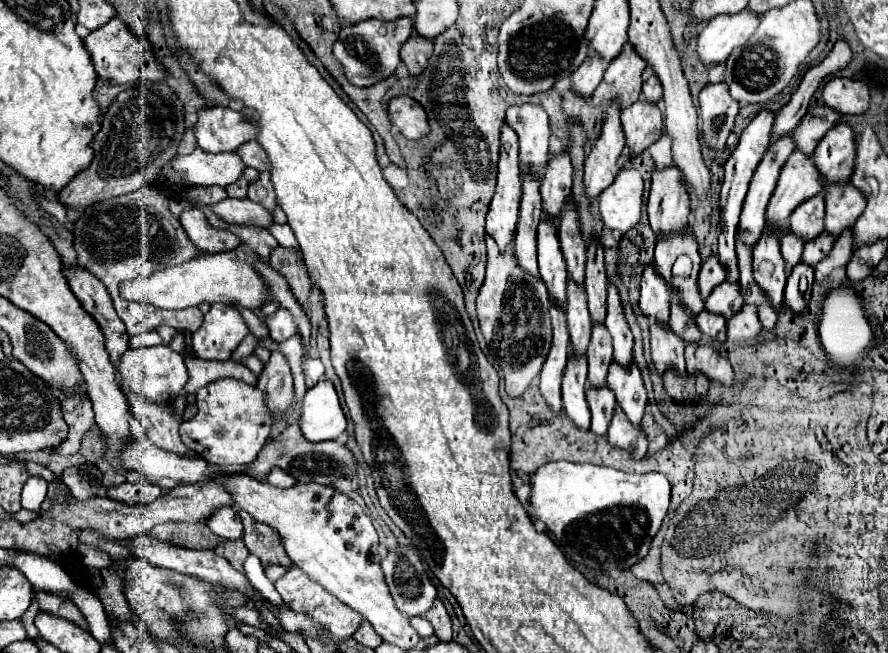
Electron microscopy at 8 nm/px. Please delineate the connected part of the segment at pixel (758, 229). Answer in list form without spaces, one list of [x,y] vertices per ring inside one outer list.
[[[788,136],[788,140],[780,140],[780,144],[772,144],[772,148],[768,148],[768,152],[760,160],[752,176],[736,232],[738,240],[742,240],[748,248],[754,248],[764,232],[766,204],[776,188],[780,170],[790,154],[792,154],[792,136]]]

